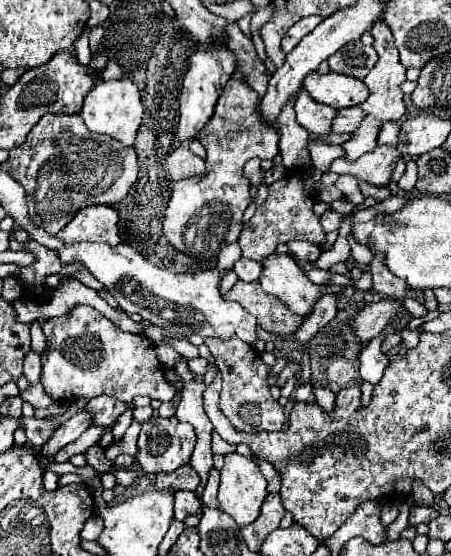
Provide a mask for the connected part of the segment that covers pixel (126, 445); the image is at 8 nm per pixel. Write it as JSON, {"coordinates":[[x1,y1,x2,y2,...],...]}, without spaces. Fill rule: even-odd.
{"coordinates":[[132,419,132,423,129,426,129,430,127,430,127,434,123,436,123,440,119,440,119,442,113,442,107,450,105,450,105,456,109,456,109,460,113,462,119,454,131,454,131,456,135,456,137,454,137,434,139,434,139,429,141,429,141,424,139,422,135,422]]}

